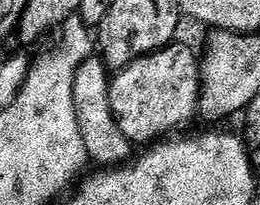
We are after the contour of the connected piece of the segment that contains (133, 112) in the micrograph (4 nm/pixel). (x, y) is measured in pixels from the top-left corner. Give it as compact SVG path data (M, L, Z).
M172 43L155 53L145 55L141 59L137 59L129 67L118 70L111 77L109 103L113 107L113 115L117 119L117 127L121 127L121 131L125 131L125 139L129 139L132 146L147 147L152 143L158 143L170 138L180 132L179 127L193 124L195 116L200 116L201 57L200 54L195 54L189 46L179 44Z

